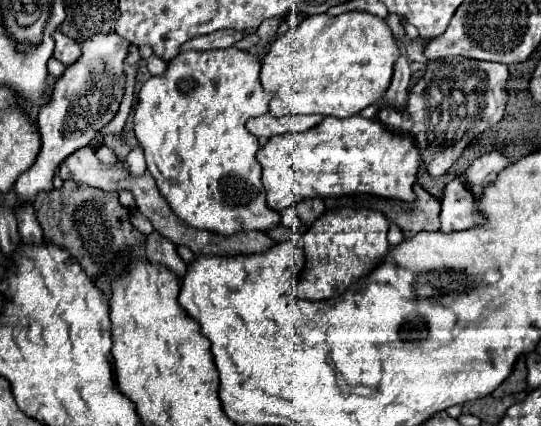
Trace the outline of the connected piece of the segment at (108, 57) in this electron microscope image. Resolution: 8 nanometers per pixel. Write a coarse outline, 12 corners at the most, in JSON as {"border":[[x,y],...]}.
{"border":[[130,42],[80,46],[40,108],[42,148],[20,202],[52,190],[60,162],[118,114]]}

